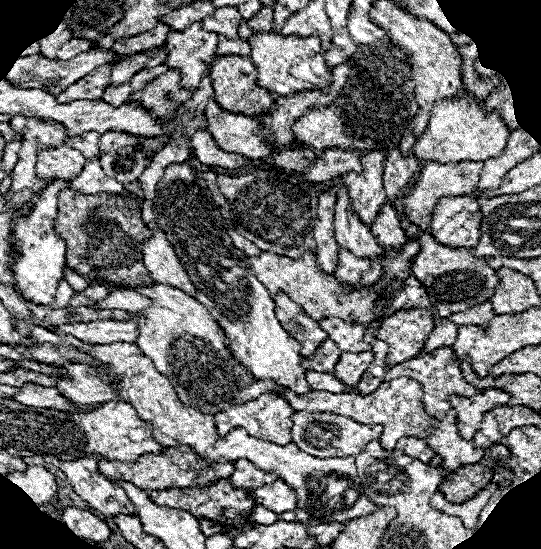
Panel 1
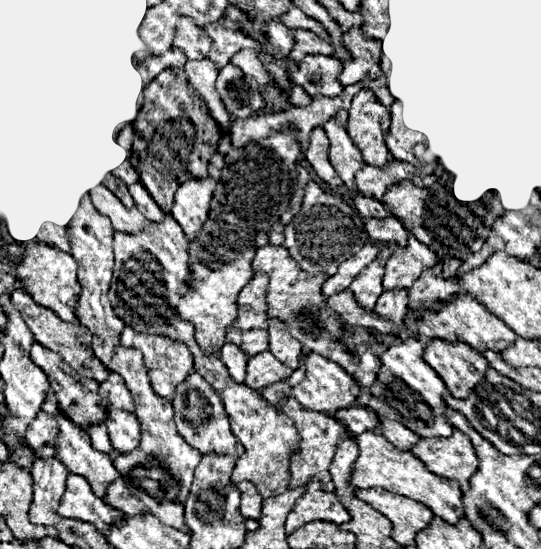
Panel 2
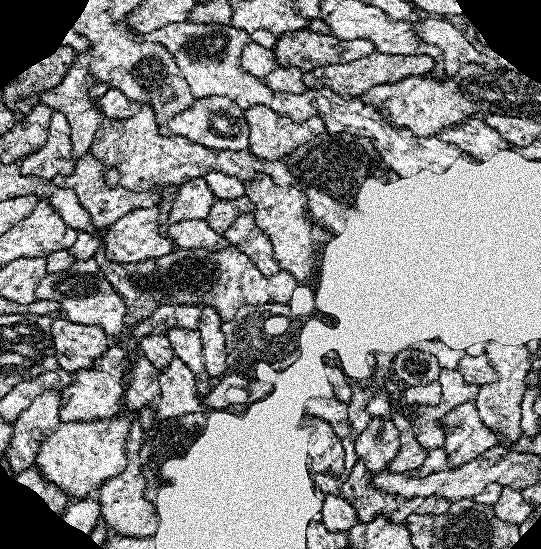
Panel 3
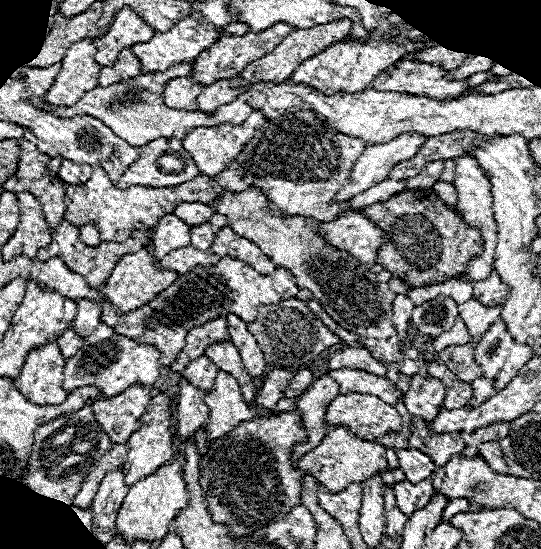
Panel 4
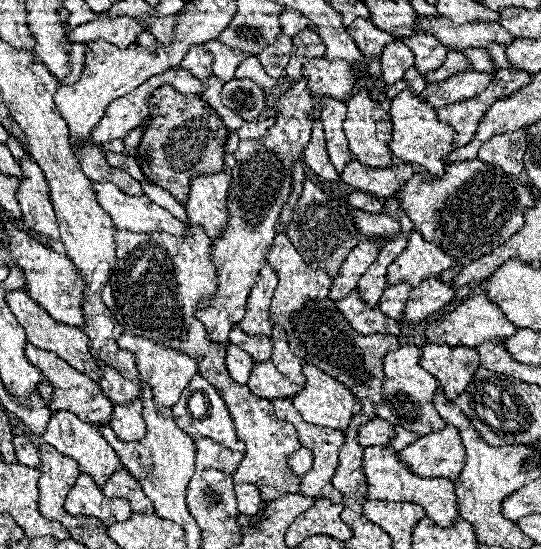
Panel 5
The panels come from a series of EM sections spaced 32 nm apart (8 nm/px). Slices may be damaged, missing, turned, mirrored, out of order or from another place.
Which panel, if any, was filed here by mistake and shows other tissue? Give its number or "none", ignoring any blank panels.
none

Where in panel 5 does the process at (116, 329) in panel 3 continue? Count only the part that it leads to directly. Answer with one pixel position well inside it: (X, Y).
(409, 390)

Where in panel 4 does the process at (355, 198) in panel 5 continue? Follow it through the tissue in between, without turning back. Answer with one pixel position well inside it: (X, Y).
(302, 379)

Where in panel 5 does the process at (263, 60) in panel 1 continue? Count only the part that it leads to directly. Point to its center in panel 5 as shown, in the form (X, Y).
(420, 138)

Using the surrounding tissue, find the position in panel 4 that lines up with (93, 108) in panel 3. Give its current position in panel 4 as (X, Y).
(54, 181)

